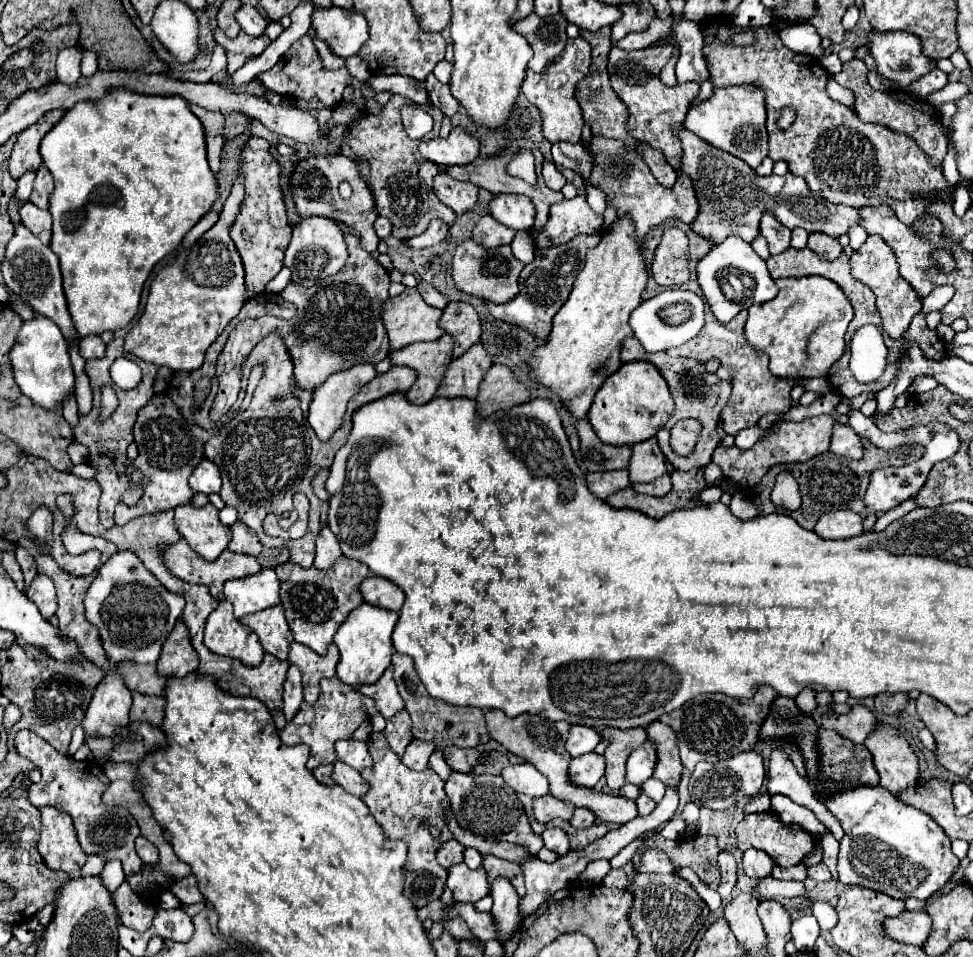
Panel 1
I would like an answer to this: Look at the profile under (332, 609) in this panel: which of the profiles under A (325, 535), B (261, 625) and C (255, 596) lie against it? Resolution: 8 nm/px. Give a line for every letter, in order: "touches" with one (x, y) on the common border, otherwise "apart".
A: touches (330, 568)
B: touches (287, 622)
C: touches (280, 584)

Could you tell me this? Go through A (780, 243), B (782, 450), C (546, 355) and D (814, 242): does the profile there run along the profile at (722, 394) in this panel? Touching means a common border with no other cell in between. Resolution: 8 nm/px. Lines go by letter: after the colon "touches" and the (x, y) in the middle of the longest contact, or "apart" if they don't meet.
A: apart
B: touches (714, 451)
C: touches (622, 348)
D: apart

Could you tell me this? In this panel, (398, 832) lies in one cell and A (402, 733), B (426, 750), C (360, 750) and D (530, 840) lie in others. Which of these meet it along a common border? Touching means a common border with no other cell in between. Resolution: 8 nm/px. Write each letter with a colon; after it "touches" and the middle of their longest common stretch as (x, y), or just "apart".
A: touches (389, 745)
B: touches (411, 768)
C: touches (370, 755)
D: touches (448, 797)

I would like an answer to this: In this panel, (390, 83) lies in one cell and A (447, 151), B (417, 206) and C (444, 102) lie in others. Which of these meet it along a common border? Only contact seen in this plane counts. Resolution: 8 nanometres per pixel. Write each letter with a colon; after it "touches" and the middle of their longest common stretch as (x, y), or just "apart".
A: apart
B: touches (399, 94)
C: touches (427, 93)

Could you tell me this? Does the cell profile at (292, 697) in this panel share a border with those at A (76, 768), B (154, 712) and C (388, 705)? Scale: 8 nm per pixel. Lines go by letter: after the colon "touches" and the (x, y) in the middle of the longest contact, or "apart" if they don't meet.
A: apart
B: apart
C: apart

